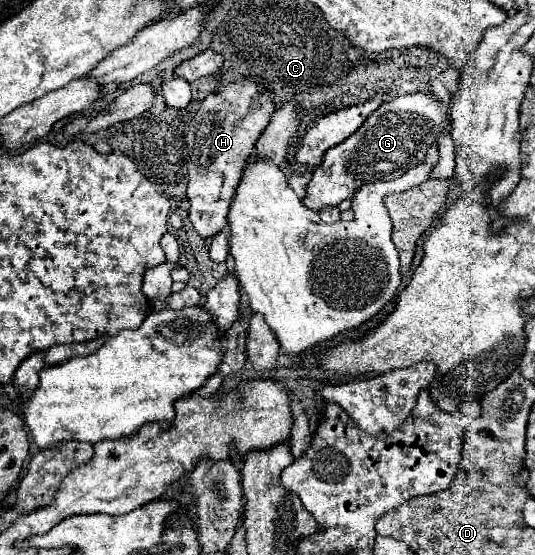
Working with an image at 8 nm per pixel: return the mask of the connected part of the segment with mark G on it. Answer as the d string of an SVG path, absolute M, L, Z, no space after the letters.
M416 92L384 102L350 138L324 154L320 168L308 182L304 204L312 210L320 210L322 206L338 206L338 202L350 198L360 184L396 180L406 170L424 162L426 150L438 142L438 136L442 130L448 130L450 124L450 106L444 106L444 102L434 94Z

